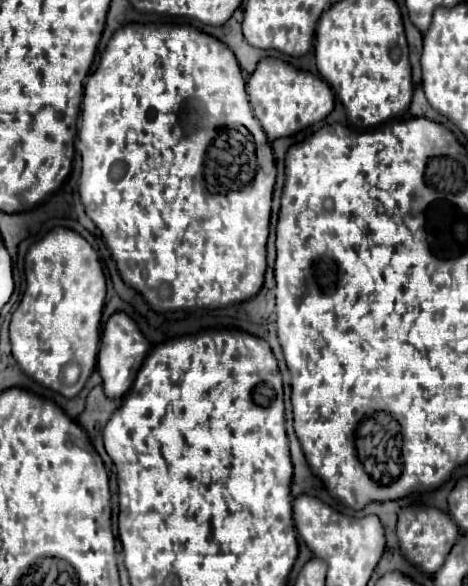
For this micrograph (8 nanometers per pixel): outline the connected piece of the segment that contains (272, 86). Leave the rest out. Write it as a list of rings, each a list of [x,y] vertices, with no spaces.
[[[263,59],[247,81],[247,93],[255,117],[263,125],[269,141],[279,137],[295,135],[297,131],[325,119],[333,111],[333,91],[325,81],[311,75],[309,71],[299,71],[281,59]]]

